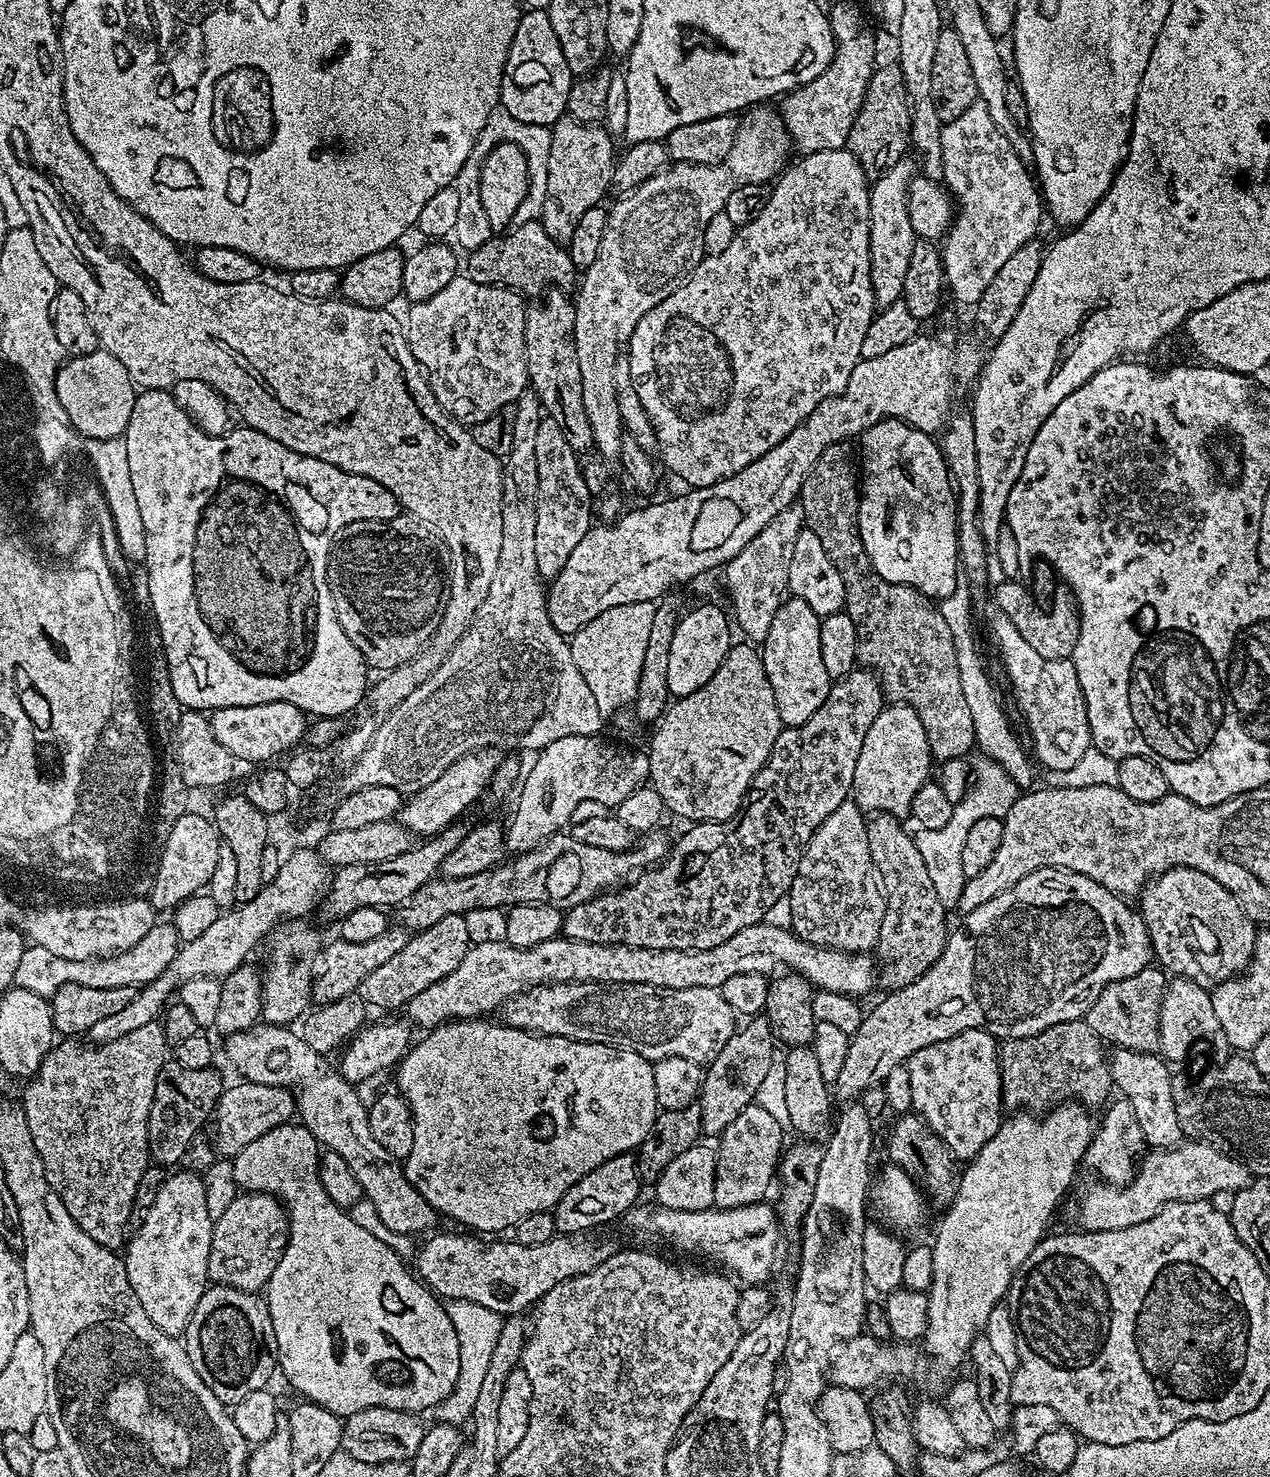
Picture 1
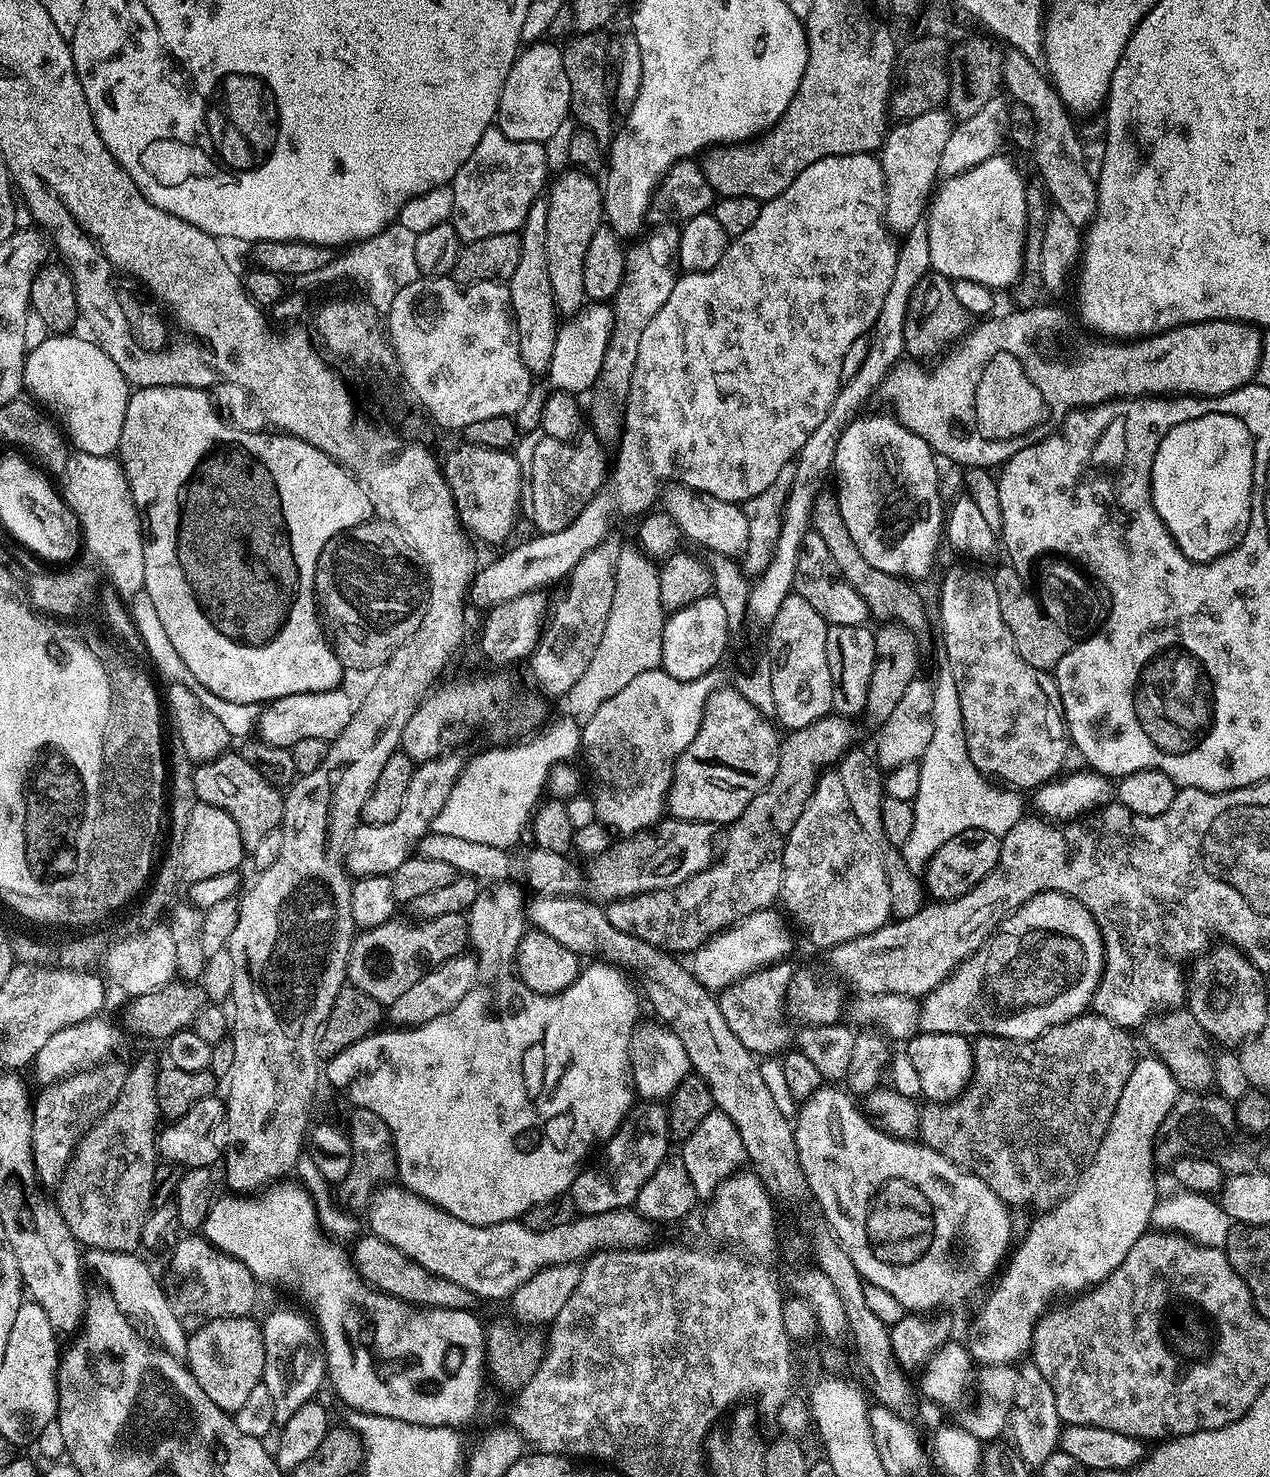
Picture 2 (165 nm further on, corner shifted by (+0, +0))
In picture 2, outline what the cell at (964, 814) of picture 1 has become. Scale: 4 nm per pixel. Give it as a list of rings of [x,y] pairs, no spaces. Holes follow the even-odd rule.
[[[943,658],[937,660],[937,672],[932,680],[934,734],[930,734],[930,743],[918,761],[918,794],[911,801],[914,827],[902,846],[906,866],[917,874],[923,873],[930,858],[934,858],[950,838],[975,831],[989,832],[1002,838],[1026,815],[1024,800],[1020,797],[1023,795],[1017,789],[993,782],[974,766],[974,762],[970,762],[962,726],[962,702],[958,702],[958,682],[954,682],[950,662]]]

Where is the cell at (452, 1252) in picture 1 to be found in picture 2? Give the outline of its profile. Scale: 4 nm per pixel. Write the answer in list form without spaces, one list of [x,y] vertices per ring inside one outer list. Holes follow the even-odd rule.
[[[364,1234],[355,1241],[354,1247],[356,1249],[351,1249],[350,1255],[356,1266],[356,1272],[371,1288],[377,1288],[387,1296],[404,1300],[407,1304],[426,1308],[471,1309],[473,1307],[474,1297],[471,1292],[467,1292],[455,1282],[450,1282],[450,1278],[432,1274],[430,1270],[426,1270],[426,1266],[418,1266],[418,1262],[406,1258],[402,1250],[394,1250],[390,1242],[382,1242],[382,1238]]]

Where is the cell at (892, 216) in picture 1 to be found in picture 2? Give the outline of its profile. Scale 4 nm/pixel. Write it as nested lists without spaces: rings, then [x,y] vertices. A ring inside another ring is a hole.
[[[943,107],[930,110],[926,114],[918,114],[918,118],[910,118],[893,123],[884,138],[882,147],[878,152],[878,159],[884,171],[884,193],[886,194],[886,222],[893,233],[903,234],[914,230],[925,219],[928,205],[932,199],[934,189],[940,176],[940,163],[942,150],[954,127],[954,120]]]

